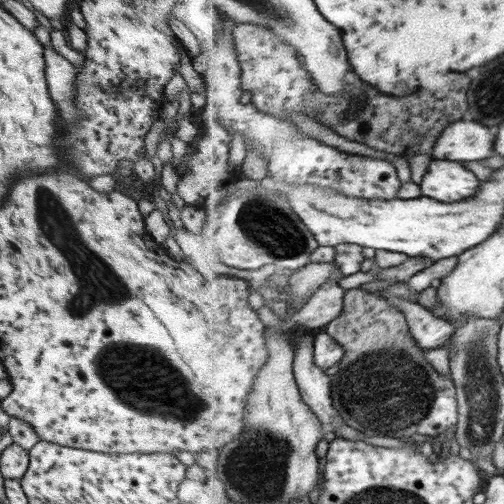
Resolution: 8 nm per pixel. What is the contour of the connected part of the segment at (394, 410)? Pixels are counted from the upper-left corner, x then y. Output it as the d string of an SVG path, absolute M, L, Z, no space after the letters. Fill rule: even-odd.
M349 289L346 290L345 293L345 308L343 308L342 313L335 319L333 322L330 322L323 330L326 330L343 348L345 349L345 356L338 362L339 363L339 370L331 375L331 382L332 382L332 397L333 397L333 402L334 402L334 407L339 411L339 414L344 418L344 422L351 426L352 428L356 429L357 431L360 431L361 433L367 433L368 435L371 435L372 437L374 436L384 436L384 437L389 437L389 438L398 438L398 439L408 439L410 438L411 434L425 434L427 436L431 437L436 437L437 434L440 432L443 432L443 430L447 430L449 426L453 426L453 424L456 424L456 430L457 430L457 424L459 422L459 413L460 413L460 408L458 405L458 392L456 391L456 386L453 380L450 380L447 378L445 374L439 374L435 368L433 368L433 364L425 358L425 352L423 349L421 349L418 346L418 343L414 339L414 336L412 335L412 332L410 331L410 325L408 324L408 320L406 319L406 314L401 311L401 309L398 306L395 306L393 304L389 304L387 302L387 299L385 297L380 297L380 296L375 296L373 293L368 293L367 291L363 291L363 289Z

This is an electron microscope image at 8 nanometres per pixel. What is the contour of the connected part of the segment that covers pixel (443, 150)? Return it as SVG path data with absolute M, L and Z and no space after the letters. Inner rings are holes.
M455 122L434 146L434 159L458 162L485 161L495 154L496 136L479 122Z

